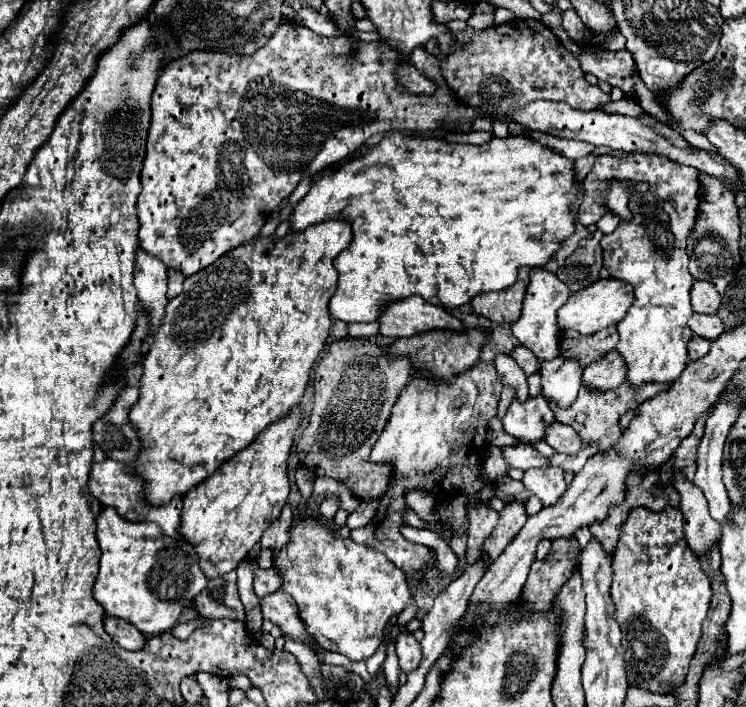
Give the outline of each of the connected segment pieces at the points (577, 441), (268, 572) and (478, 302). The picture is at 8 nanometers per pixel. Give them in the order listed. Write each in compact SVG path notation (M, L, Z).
M558 421L548 427L546 443L552 445L556 453L568 453L568 455L572 455L572 453L576 453L576 451L580 451L584 447L580 435L572 427L562 425Z
M274 567L270 569L256 569L256 579L254 579L254 593L258 597L264 597L264 595L270 595L274 591L278 591L282 587L280 583L280 577L276 573Z
M520 267L518 281L508 289L508 291L498 291L498 293L482 293L472 299L472 307L478 315L488 317L492 323L506 325L506 323L516 323L522 311L524 295L530 283L530 267Z

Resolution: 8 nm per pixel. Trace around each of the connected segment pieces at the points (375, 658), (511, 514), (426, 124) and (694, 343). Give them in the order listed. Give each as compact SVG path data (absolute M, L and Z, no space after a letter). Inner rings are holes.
M382 644L376 653L366 660L367 670L371 676L375 675L386 657L386 648L385 644Z
M522 501L508 503L500 511L500 521L498 521L496 529L484 541L484 553L490 559L498 559L500 553L504 551L504 547L508 547L508 543L516 537L516 533L520 531L520 527L526 523L526 519L528 519L528 515L526 515L526 509L524 509Z
M280 23L280 27L276 29L276 33L272 35L272 39L258 49L254 55L228 55L228 53L212 53L212 51L192 51L188 55L184 55L182 59L176 59L172 63L168 63L168 67L164 69L164 73L158 77L156 81L156 89L152 93L152 119L150 119L150 131L148 131L148 141L146 141L146 157L142 163L142 171L140 171L140 181L142 181L142 193L138 195L138 219L140 219L140 231L138 231L138 239L140 239L140 247L144 247L144 251L148 251L150 255L156 255L158 259L164 259L164 265L168 269L180 271L184 277L190 277L192 273L202 271L204 267L208 267L210 263L214 263L218 257L222 257L226 251L242 245L244 241L250 241L252 237L258 235L258 231L264 227L268 215L284 201L292 195L292 191L296 189L296 185L302 179L312 177L314 173L322 171L324 167L330 167L342 159L346 159L348 155L352 155L362 143L366 143L372 135L382 133L382 131L400 131L400 129L412 129L412 131L436 131L442 123L464 123L470 119L476 119L478 113L472 107L460 105L452 101L450 95L450 87L446 85L442 73L440 73L440 61L438 57L434 57L432 53L428 53L424 47L418 47L410 61L424 71L430 79L434 79L438 83L438 89L432 97L428 95L412 95L404 89L400 89L396 85L394 79L394 65L398 59L398 53L388 47L382 41L374 41L374 43L364 43L360 41L360 49L356 53L348 53L352 51L352 41L348 37L320 37L314 31L310 31L308 27L300 25L300 23Z
M694 335L694 339L688 343L688 357L690 357L692 361L704 357L708 351L710 351L710 341L704 339L704 337Z

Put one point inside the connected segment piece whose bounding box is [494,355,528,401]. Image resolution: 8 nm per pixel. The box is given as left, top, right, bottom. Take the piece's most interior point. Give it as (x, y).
(509, 373)

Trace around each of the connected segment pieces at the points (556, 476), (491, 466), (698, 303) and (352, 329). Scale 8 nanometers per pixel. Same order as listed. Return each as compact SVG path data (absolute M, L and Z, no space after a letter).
M548 467L548 469L530 469L524 473L522 483L530 493L534 493L544 507L556 505L560 501L560 495L566 491L564 483L564 471L560 467Z
M490 447L488 457L482 467L482 475L488 477L490 481L500 481L502 477L508 475L508 461L502 457L502 447Z
M694 281L692 285L692 309L694 313L716 313L720 309L722 297L718 295L716 287L712 287L712 283L708 281Z
M378 321L372 323L348 323L348 335L350 337L376 337L380 329Z

